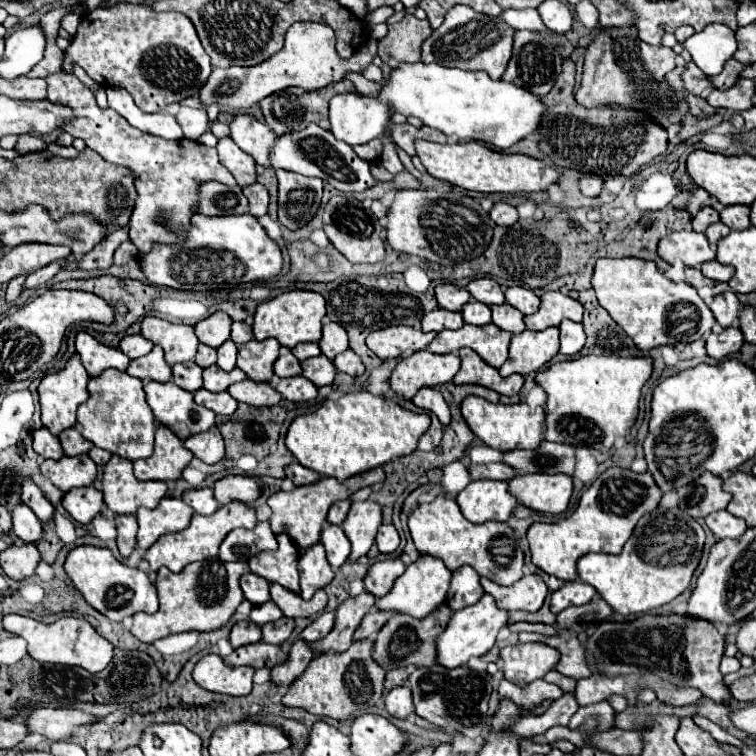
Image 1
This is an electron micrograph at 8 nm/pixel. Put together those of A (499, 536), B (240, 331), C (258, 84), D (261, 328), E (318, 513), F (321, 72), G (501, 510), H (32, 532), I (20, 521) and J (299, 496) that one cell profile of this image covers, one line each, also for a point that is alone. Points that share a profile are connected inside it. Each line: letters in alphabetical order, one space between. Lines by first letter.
A
B
C F
D
E J
G
H I

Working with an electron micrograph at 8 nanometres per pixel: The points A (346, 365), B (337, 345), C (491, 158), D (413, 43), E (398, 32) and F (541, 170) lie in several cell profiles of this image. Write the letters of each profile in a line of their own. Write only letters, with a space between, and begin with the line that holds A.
A
B
C F
D E

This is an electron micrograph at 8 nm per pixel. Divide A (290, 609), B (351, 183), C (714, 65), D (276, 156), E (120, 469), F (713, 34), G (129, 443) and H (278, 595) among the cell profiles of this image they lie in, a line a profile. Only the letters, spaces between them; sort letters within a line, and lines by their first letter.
A H
B D
C F
E
G

